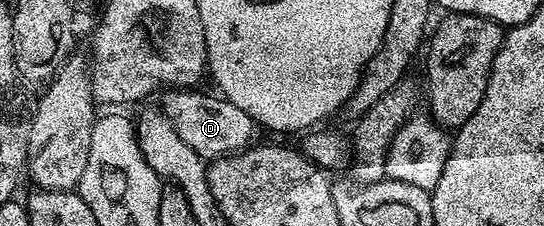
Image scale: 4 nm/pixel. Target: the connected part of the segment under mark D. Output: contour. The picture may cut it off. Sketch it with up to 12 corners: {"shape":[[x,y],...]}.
{"shape":[[179,86],[160,98],[205,162],[256,143],[255,120],[218,95]]}

